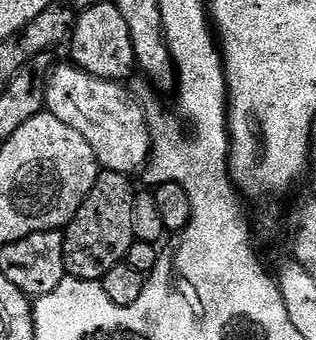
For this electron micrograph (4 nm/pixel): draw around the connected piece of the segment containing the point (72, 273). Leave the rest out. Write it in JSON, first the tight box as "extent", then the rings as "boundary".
{"extent":[63,169,137,282],"boundary":[[[101,169],[90,196],[78,208],[75,216],[63,227],[64,273],[69,278],[83,282],[100,282],[110,272],[110,268],[124,261],[130,244],[137,241],[134,232],[134,204],[137,187],[132,187],[133,179],[127,174]]]}

